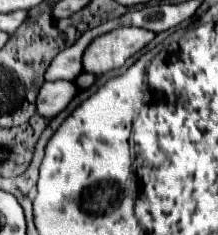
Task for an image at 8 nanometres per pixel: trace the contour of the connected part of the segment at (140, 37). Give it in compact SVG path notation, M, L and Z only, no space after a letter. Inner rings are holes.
M139 27L109 31L107 35L95 39L95 43L85 51L85 71L101 75L111 69L119 69L129 57L139 53L153 39L153 31Z

